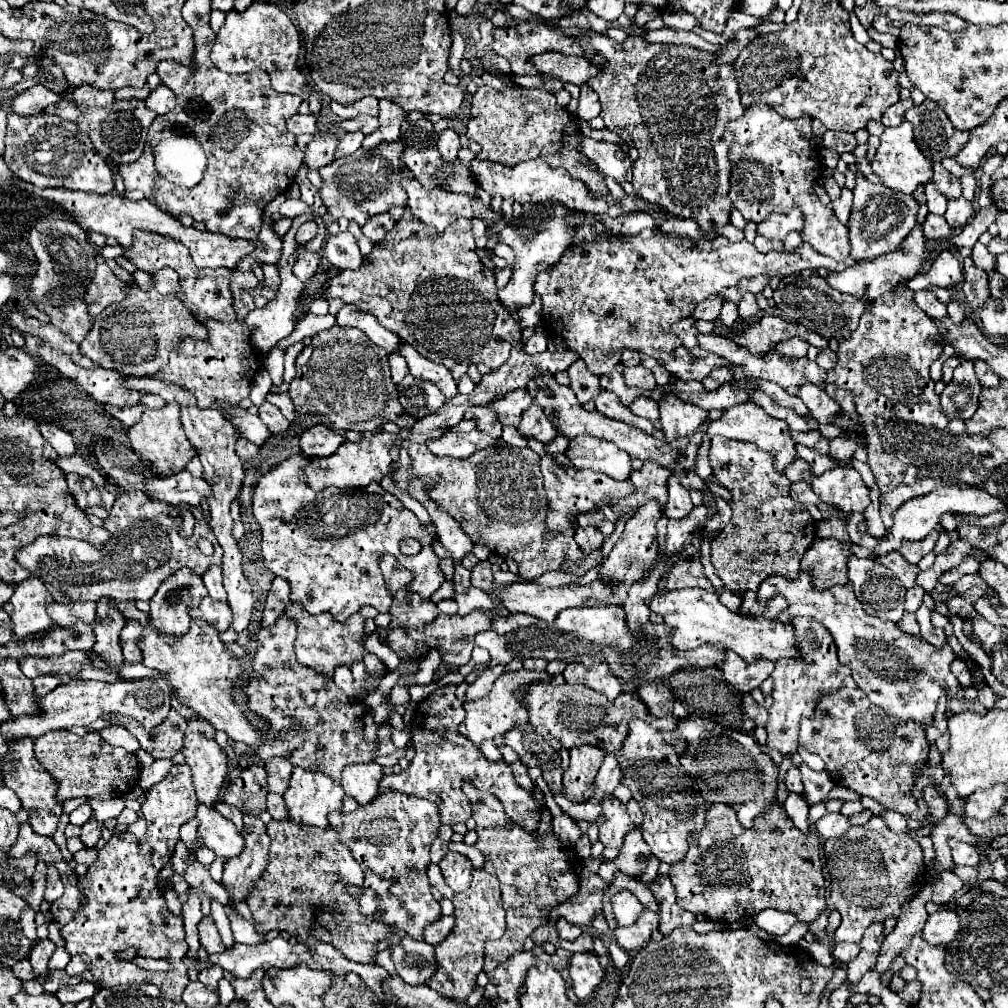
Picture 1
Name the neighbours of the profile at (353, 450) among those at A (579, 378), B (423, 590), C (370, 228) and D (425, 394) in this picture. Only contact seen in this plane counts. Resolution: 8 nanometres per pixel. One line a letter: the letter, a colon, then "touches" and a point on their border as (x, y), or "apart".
A: apart
B: touches (332, 486)
C: apart
D: apart

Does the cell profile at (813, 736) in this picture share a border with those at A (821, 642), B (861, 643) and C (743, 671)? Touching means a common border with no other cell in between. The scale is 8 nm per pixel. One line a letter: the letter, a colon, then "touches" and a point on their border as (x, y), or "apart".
A: touches (816, 706)
B: touches (882, 707)
C: apart

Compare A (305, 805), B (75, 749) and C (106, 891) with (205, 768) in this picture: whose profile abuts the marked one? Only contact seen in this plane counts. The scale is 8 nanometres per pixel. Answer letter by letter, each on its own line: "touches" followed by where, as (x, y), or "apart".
A: apart
B: apart
C: touches (192, 781)

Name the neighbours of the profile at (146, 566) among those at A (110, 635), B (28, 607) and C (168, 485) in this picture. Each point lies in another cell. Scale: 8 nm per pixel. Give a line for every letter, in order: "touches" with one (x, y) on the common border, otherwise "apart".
A: touches (102, 598)
B: touches (39, 578)
C: touches (156, 500)

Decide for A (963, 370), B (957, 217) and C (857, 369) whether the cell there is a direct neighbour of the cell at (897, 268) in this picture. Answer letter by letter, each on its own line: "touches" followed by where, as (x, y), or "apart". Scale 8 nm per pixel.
A: apart
B: apart
C: touches (889, 291)

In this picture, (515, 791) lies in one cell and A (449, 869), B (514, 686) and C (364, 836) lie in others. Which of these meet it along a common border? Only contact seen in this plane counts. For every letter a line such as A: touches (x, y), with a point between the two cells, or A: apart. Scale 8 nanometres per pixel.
A: apart
B: touches (461, 723)
C: touches (418, 797)

